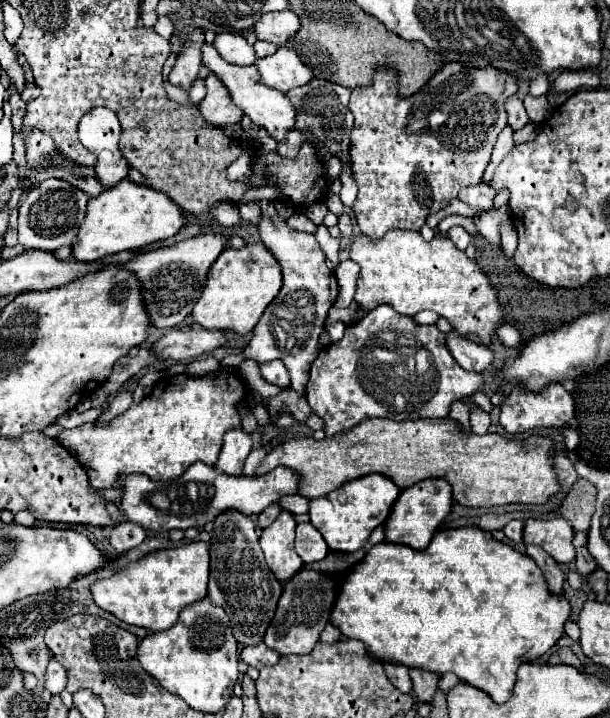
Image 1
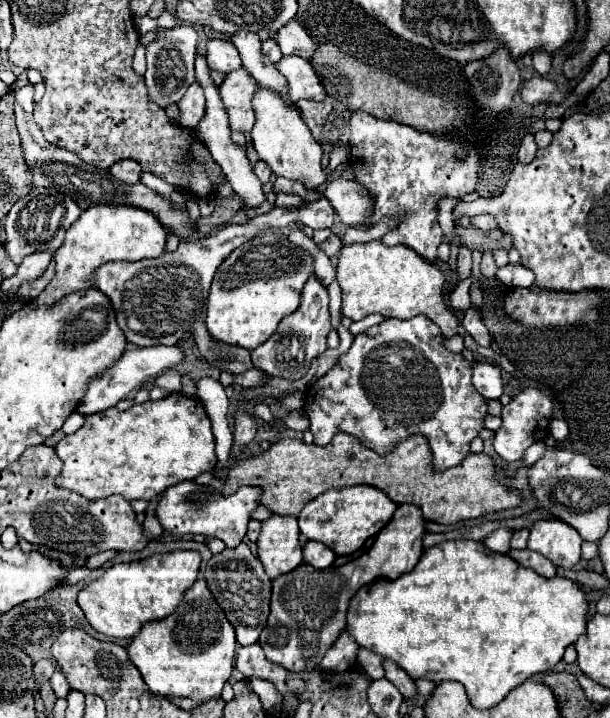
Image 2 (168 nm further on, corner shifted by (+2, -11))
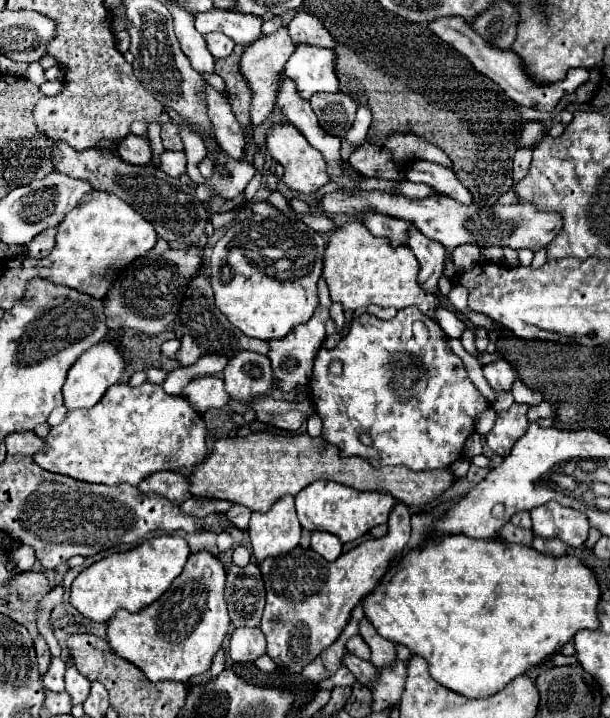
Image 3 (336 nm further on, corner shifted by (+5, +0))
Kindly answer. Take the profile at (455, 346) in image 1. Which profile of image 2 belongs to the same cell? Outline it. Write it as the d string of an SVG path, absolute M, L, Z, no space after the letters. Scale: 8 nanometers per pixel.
M476 362L472 382L484 398L500 398L506 390L502 370L488 362Z

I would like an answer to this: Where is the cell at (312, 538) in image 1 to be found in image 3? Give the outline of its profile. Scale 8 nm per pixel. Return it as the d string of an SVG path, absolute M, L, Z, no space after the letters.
M325 531L311 533L311 549L315 549L327 561L335 561L341 555L341 541Z

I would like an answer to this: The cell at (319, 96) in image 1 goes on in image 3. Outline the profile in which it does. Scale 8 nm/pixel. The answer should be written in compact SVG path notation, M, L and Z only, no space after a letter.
M341 91L315 93L309 99L309 103L311 103L311 109L315 111L323 131L327 131L327 133L331 133L335 137L343 137L345 131L355 121L357 103L351 101L351 97L347 97Z

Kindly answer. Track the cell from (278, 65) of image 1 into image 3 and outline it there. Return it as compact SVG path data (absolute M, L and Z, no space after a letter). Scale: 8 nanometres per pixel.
M297 45L295 53L285 63L285 75L297 83L297 91L305 99L313 93L333 93L339 89L333 61L335 53L331 49Z

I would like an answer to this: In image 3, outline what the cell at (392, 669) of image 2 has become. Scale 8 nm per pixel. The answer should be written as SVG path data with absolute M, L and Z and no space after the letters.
M363 619L361 621L361 629L359 629L359 635L365 639L365 643L369 645L371 649L371 663L375 667L381 667L381 669L387 669L387 667L393 667L395 665L395 659L397 659L397 649L391 641L383 639L375 629L371 629L371 625Z

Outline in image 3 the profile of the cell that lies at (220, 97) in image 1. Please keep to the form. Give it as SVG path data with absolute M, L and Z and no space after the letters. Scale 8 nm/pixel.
M283 27L273 35L263 35L259 41L249 45L245 49L245 53L241 55L239 69L241 69L241 75L249 83L249 89L251 89L249 115L251 115L253 125L261 125L261 123L267 123L271 119L271 111L275 109L275 95L279 89L279 75L283 73L283 67L285 67L287 59L293 55L293 51L295 51L295 45L287 37L287 29Z

